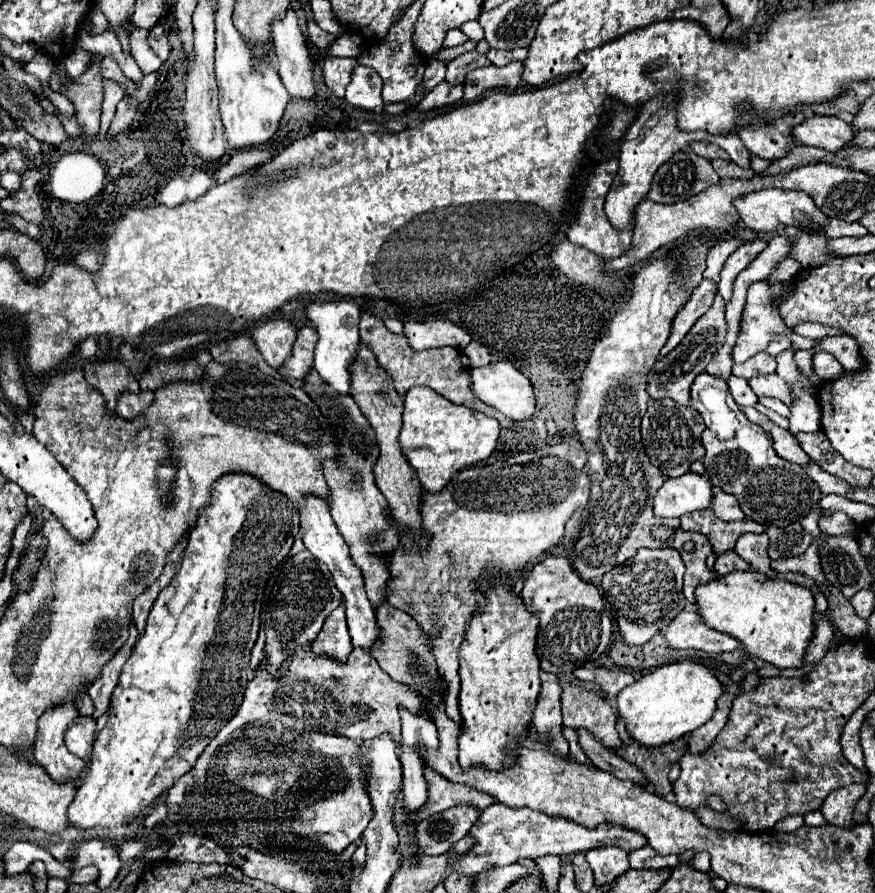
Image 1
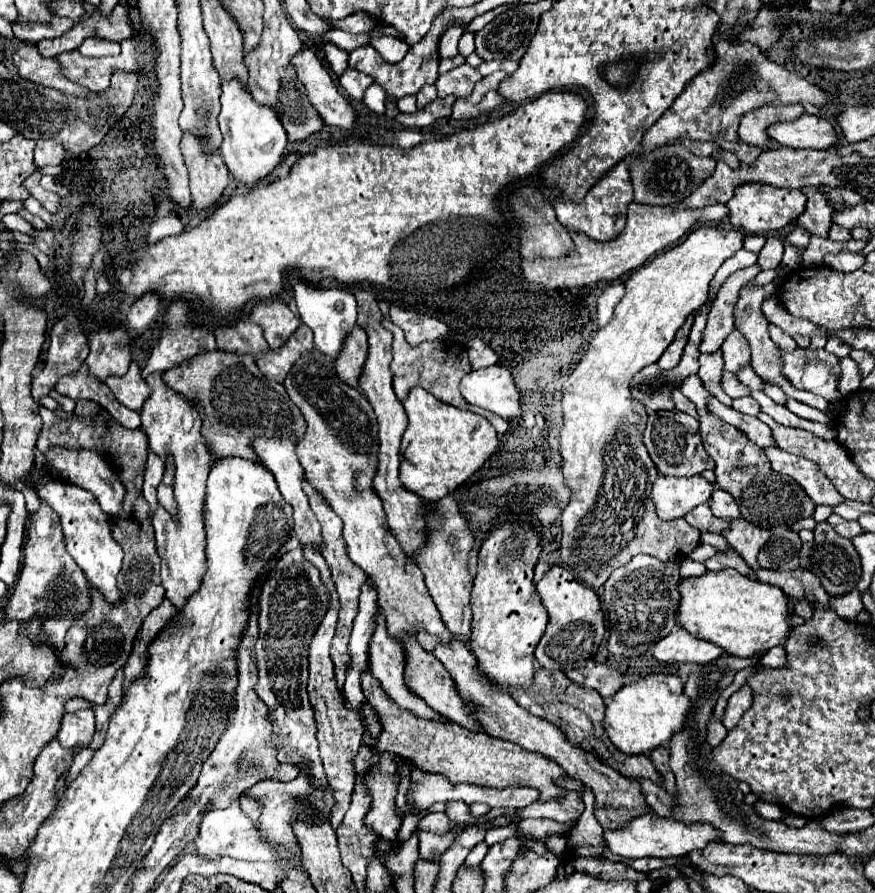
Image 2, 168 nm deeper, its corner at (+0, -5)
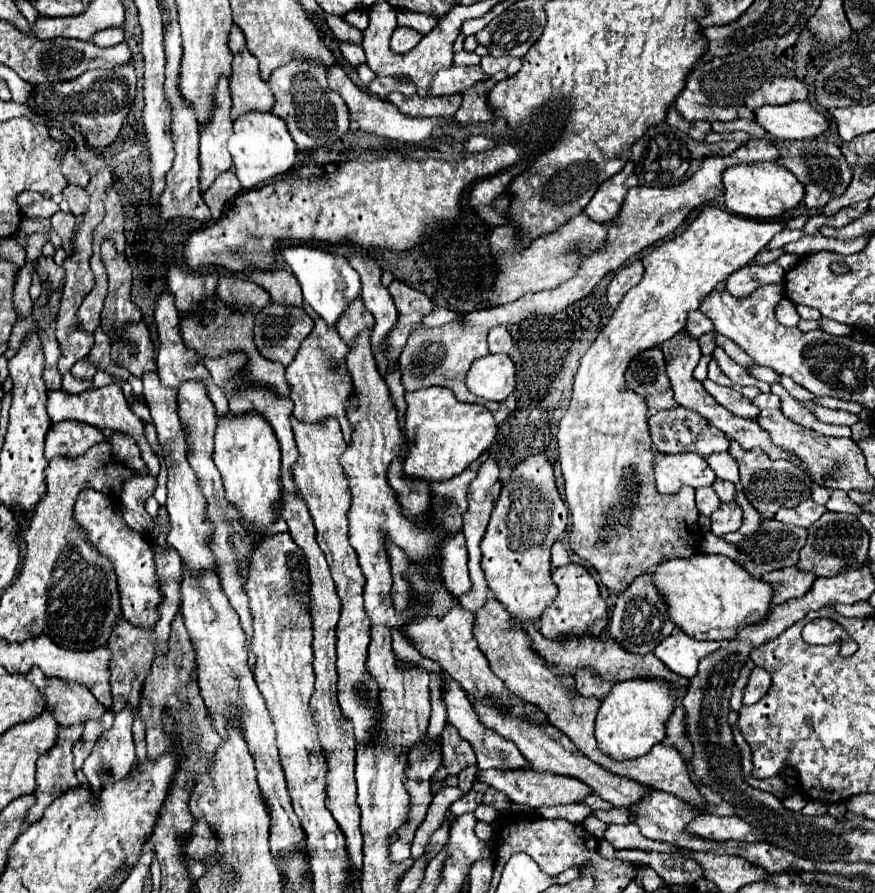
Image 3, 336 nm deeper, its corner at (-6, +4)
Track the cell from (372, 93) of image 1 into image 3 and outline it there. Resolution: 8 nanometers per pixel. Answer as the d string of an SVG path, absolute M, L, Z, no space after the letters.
M341 42L341 52L349 60L353 68L357 68L361 62L365 62L365 54L361 44L351 44L351 42Z

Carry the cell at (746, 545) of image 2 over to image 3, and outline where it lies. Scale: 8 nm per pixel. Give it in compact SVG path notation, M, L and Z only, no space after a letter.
M735 502L721 504L709 518L711 518L711 532L715 536L723 536L727 532L737 532L741 526L741 508Z

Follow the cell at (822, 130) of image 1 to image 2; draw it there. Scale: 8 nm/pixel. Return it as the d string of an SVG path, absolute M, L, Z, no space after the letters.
M803 113L801 119L795 119L791 123L777 123L769 127L769 137L785 147L801 147L805 149L829 149L837 143L835 127L819 117Z

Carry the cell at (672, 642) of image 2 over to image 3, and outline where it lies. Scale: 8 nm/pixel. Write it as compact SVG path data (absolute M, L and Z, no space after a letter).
M675 630L673 636L665 638L657 648L655 656L675 674L683 678L691 678L697 672L697 662L707 654L715 652L721 644L719 642L699 642L687 636L681 630Z

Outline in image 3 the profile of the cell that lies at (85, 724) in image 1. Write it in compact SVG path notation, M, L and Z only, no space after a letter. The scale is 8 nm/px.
M45 678L45 682L47 706L61 726L85 724L87 720L99 720L103 716L105 706L95 700L87 686L61 678Z

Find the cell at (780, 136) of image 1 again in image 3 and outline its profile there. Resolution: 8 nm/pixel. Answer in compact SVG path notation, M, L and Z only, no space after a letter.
M779 76L763 82L759 90L747 96L745 106L753 112L765 104L789 104L795 100L807 100L807 92L807 86L799 78Z

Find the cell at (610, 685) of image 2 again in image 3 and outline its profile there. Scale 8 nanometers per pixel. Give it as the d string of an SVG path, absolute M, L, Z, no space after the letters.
M579 670L575 674L575 686L581 692L581 696L597 696L597 698L605 698L605 690L603 688L611 688L611 682L603 682L599 680L591 670Z

